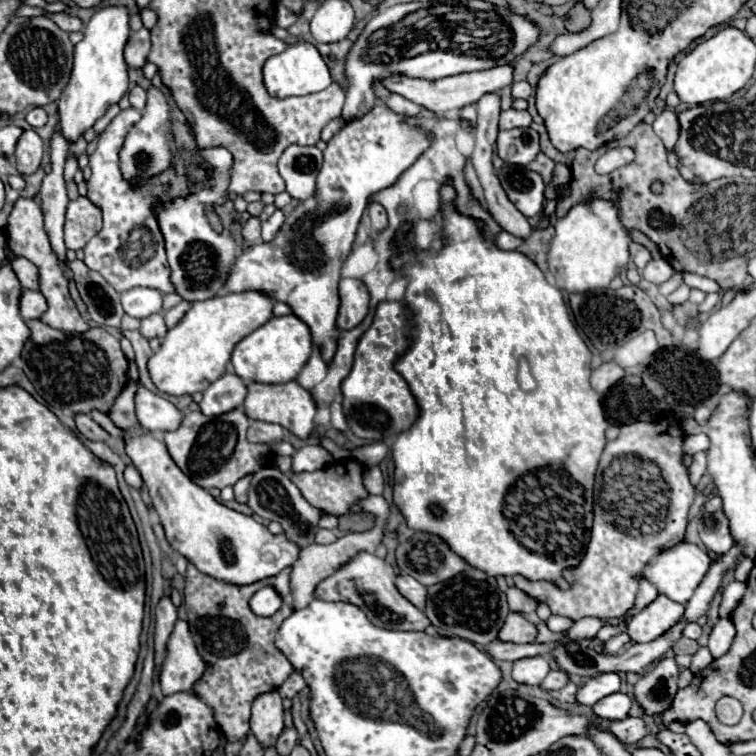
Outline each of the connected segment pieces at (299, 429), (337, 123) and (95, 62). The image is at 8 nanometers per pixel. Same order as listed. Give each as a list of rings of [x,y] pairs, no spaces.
[[[297,381],[289,383],[277,383],[277,385],[267,385],[267,383],[249,383],[249,393],[245,397],[245,413],[249,419],[259,419],[267,423],[277,423],[285,429],[289,429],[293,435],[297,435],[301,441],[307,441],[311,437],[317,437],[315,431],[315,413],[317,405],[307,389],[303,389]]]
[[[335,118],[331,120],[326,126],[325,129],[321,132],[321,139],[325,142],[328,142],[333,136],[335,136],[345,125],[345,121],[340,118]]]
[[[107,7],[99,9],[83,29],[83,39],[75,45],[75,61],[69,85],[63,89],[57,107],[59,107],[59,129],[69,137],[69,143],[75,143],[87,129],[95,125],[105,111],[119,103],[127,93],[127,65],[123,61],[123,47],[129,39],[129,13],[125,7]]]

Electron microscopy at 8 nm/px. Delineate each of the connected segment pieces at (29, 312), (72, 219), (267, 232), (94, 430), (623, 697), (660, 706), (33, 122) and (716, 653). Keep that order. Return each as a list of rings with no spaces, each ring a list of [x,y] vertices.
[[[21,291],[21,301],[19,301],[19,313],[21,317],[27,319],[39,319],[47,309],[45,297],[39,291]]]
[[[79,197],[69,203],[65,219],[67,249],[83,249],[85,243],[101,229],[101,211],[87,199]]]
[[[277,209],[277,211],[263,223],[263,235],[261,235],[261,239],[263,239],[263,241],[271,241],[271,239],[275,237],[275,233],[281,229],[281,225],[283,225],[283,213]]]
[[[85,413],[75,415],[75,425],[77,425],[77,431],[79,431],[83,437],[91,439],[91,441],[105,441],[105,439],[109,437],[109,435],[107,435],[89,415],[85,415]]]
[[[613,693],[609,697],[603,697],[593,705],[593,713],[603,719],[623,719],[633,705],[633,697],[627,693]]]
[[[665,657],[657,661],[647,671],[647,675],[639,679],[639,683],[635,685],[633,697],[645,709],[647,715],[663,713],[671,705],[677,693],[677,677],[679,677],[679,667],[675,659]]]
[[[35,107],[35,109],[31,109],[31,111],[27,113],[25,121],[27,121],[31,127],[43,127],[43,125],[47,123],[47,113],[45,113],[43,107]]]
[[[719,619],[717,625],[713,627],[711,635],[709,635],[709,651],[713,655],[713,659],[725,655],[731,645],[733,645],[733,637],[735,637],[735,629],[733,629],[733,621],[729,619]]]

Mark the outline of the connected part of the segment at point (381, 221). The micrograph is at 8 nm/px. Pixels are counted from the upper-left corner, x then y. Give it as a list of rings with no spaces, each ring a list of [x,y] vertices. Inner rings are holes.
[[[371,203],[369,205],[369,217],[371,217],[371,227],[373,227],[375,233],[383,231],[387,227],[387,223],[389,223],[387,221],[387,213],[379,203]]]

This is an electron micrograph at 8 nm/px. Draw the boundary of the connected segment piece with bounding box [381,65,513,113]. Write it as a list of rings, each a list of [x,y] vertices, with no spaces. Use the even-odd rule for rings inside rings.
[[[499,65],[499,67],[487,69],[487,71],[461,73],[461,75],[437,79],[437,81],[425,81],[425,79],[417,79],[417,77],[393,75],[393,77],[387,77],[385,81],[381,81],[381,83],[391,93],[403,95],[405,99],[409,99],[417,105],[423,105],[433,113],[443,113],[443,111],[449,111],[449,109],[461,109],[465,105],[477,103],[477,97],[481,97],[481,93],[499,93],[503,87],[509,87],[513,83],[511,71],[513,71],[511,65]]]

